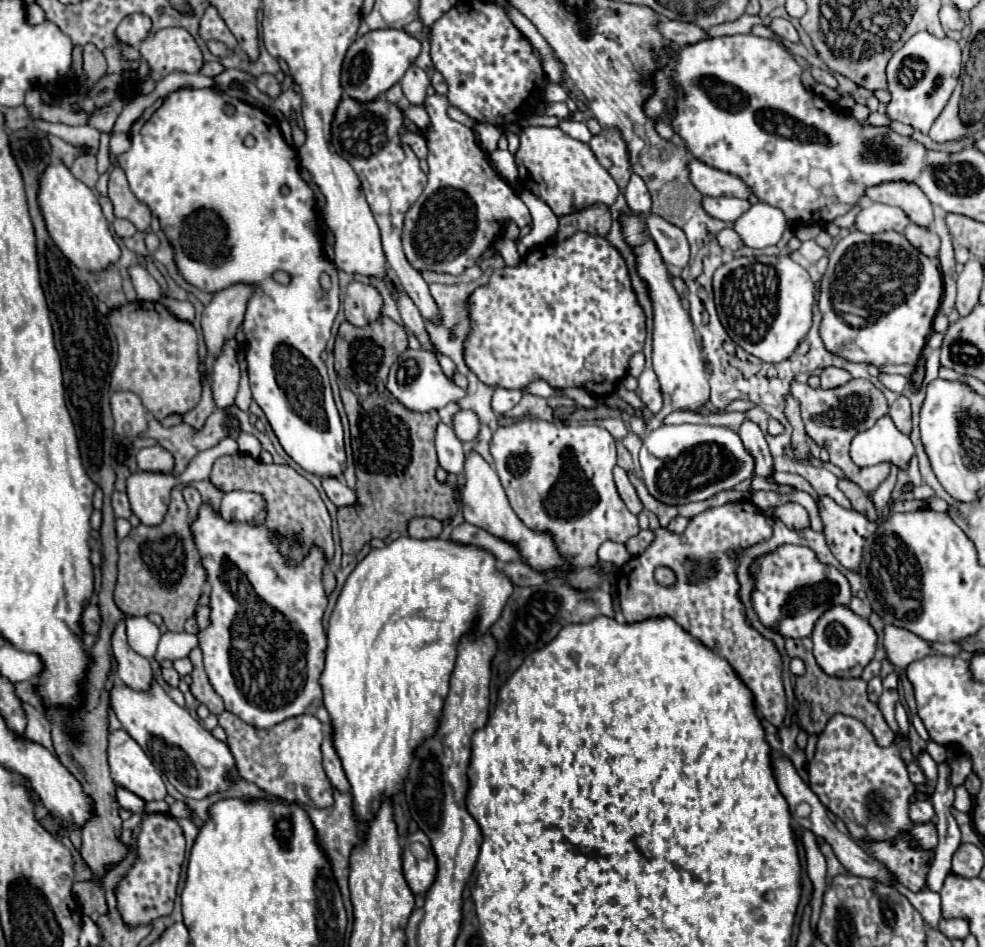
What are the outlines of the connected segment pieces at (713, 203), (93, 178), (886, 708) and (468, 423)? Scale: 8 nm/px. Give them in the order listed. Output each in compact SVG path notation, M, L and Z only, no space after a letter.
M704 197L702 203L706 213L726 223L734 223L742 213L750 209L750 201L736 197Z
M82 153L74 165L70 167L72 175L76 179L80 179L84 185L88 185L90 189L94 189L96 181L98 181L98 173L96 173L96 157L94 155L88 155L88 153Z
M896 673L888 675L886 679L882 679L882 685L884 685L884 691L882 691L882 697L878 701L878 707L884 713L894 735L898 735L898 723L894 719L894 707L898 703L898 675Z
M458 411L452 417L452 429L454 429L456 437L462 443L468 443L468 441L476 439L478 429L480 429L480 421L478 421L478 417L472 411Z

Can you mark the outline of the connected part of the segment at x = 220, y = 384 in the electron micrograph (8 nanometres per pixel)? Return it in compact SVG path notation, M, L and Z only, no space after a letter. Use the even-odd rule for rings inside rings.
M236 341L214 361L212 365L212 397L218 409L228 409L234 405L234 397L238 391L240 369L236 363Z

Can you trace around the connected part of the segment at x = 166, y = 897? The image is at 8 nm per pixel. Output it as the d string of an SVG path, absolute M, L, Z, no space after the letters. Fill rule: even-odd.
M146 813L140 821L136 861L116 887L116 905L126 927L150 925L152 921L172 913L182 861L184 861L184 835L176 819L172 815L148 817Z

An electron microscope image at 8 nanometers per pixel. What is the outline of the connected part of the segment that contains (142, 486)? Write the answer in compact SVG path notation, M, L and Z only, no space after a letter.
M136 471L126 479L126 493L132 511L144 525L158 525L168 509L170 489L178 481L170 473L156 471Z

